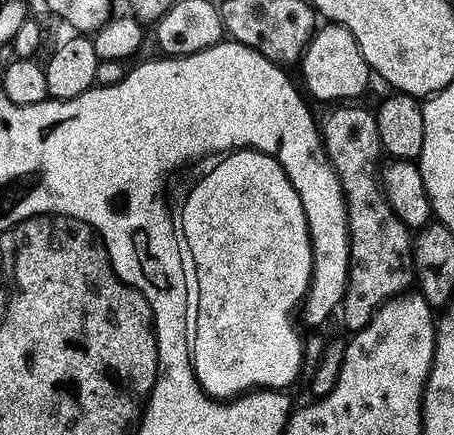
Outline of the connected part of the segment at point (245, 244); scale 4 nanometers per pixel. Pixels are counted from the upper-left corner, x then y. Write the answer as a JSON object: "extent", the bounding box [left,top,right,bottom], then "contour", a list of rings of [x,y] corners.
{"extent":[178,150,312,400],"contour":[[[234,150],[219,159],[220,162],[205,178],[196,182],[196,187],[188,194],[180,214],[178,210],[178,226],[182,231],[182,242],[186,247],[189,259],[196,258],[196,274],[194,270],[194,337],[190,342],[192,367],[196,370],[196,378],[204,393],[209,398],[231,400],[261,388],[265,390],[283,391],[292,381],[300,377],[300,367],[303,364],[302,334],[296,331],[296,318],[304,298],[308,294],[308,285],[312,283],[312,237],[310,236],[309,220],[302,208],[302,200],[290,184],[282,164],[261,150]]]}

